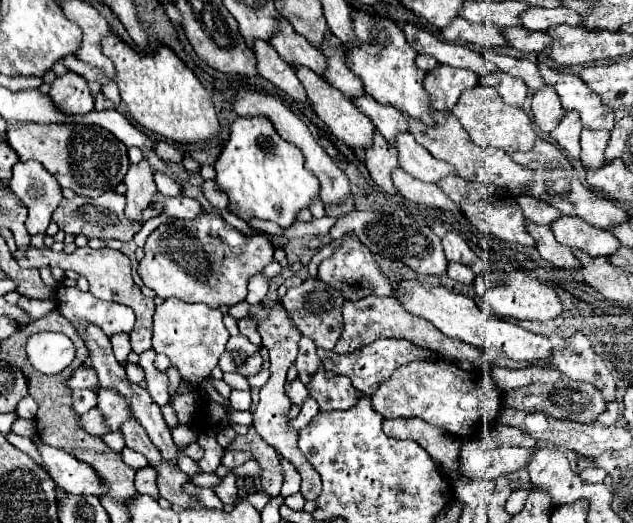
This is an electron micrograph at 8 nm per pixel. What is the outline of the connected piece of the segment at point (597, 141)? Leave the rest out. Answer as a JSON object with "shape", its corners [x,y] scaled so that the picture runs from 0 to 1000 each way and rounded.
{"shape":[[[921,249],[918,252],[918,310],[927,329],[946,325],[946,317],[959,310],[956,302],[959,268],[962,268],[959,249]]]}

